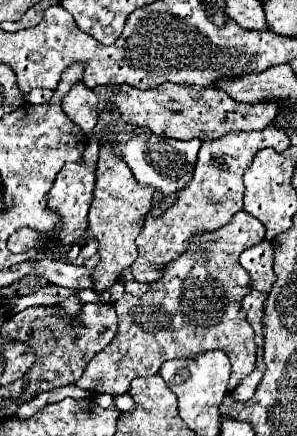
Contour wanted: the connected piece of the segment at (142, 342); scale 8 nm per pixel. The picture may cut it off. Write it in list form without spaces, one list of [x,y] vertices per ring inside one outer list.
[[[244,210],[236,212],[236,216],[230,220],[230,224],[226,224],[218,232],[194,236],[190,248],[178,260],[170,262],[164,268],[164,276],[160,280],[156,280],[144,296],[138,298],[132,294],[124,294],[114,304],[116,314],[118,314],[116,336],[104,350],[100,350],[88,362],[88,366],[82,374],[82,378],[76,382],[76,386],[82,390],[88,390],[92,394],[106,392],[110,396],[122,396],[122,394],[126,394],[126,390],[130,388],[130,382],[134,378],[158,374],[160,366],[166,360],[192,358],[192,356],[206,352],[206,350],[224,350],[226,356],[230,358],[230,364],[232,364],[232,373],[228,382],[228,391],[231,392],[242,378],[246,378],[254,370],[254,364],[256,364],[254,330],[246,322],[246,316],[240,308],[240,300],[244,300],[244,296],[248,296],[248,290],[250,290],[248,288],[248,272],[244,268],[240,268],[238,256],[246,248],[258,244],[260,240],[264,240],[262,222]]]

